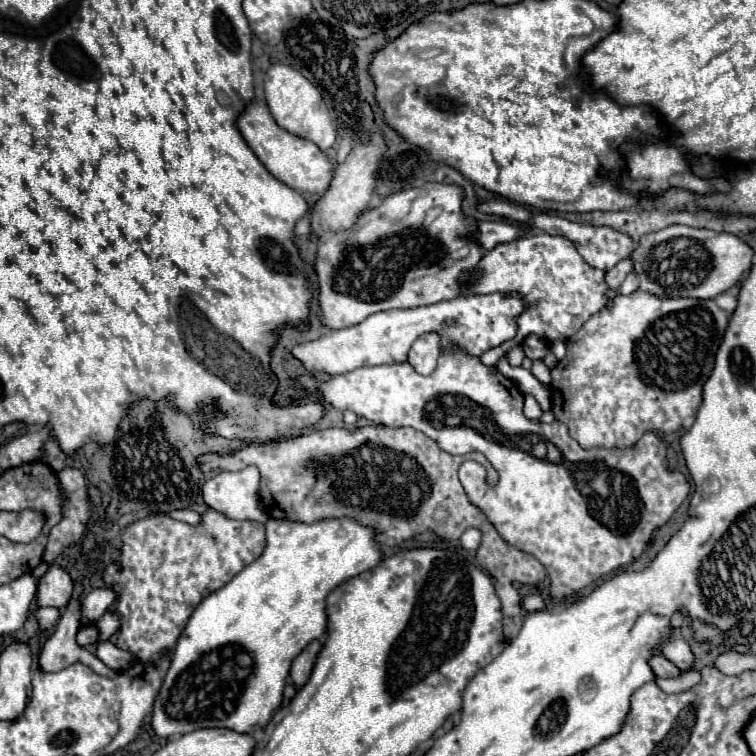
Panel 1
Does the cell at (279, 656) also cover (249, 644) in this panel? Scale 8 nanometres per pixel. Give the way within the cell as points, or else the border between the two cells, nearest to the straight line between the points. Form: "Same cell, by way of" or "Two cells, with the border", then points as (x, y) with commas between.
Same cell, by way of (264, 650)

